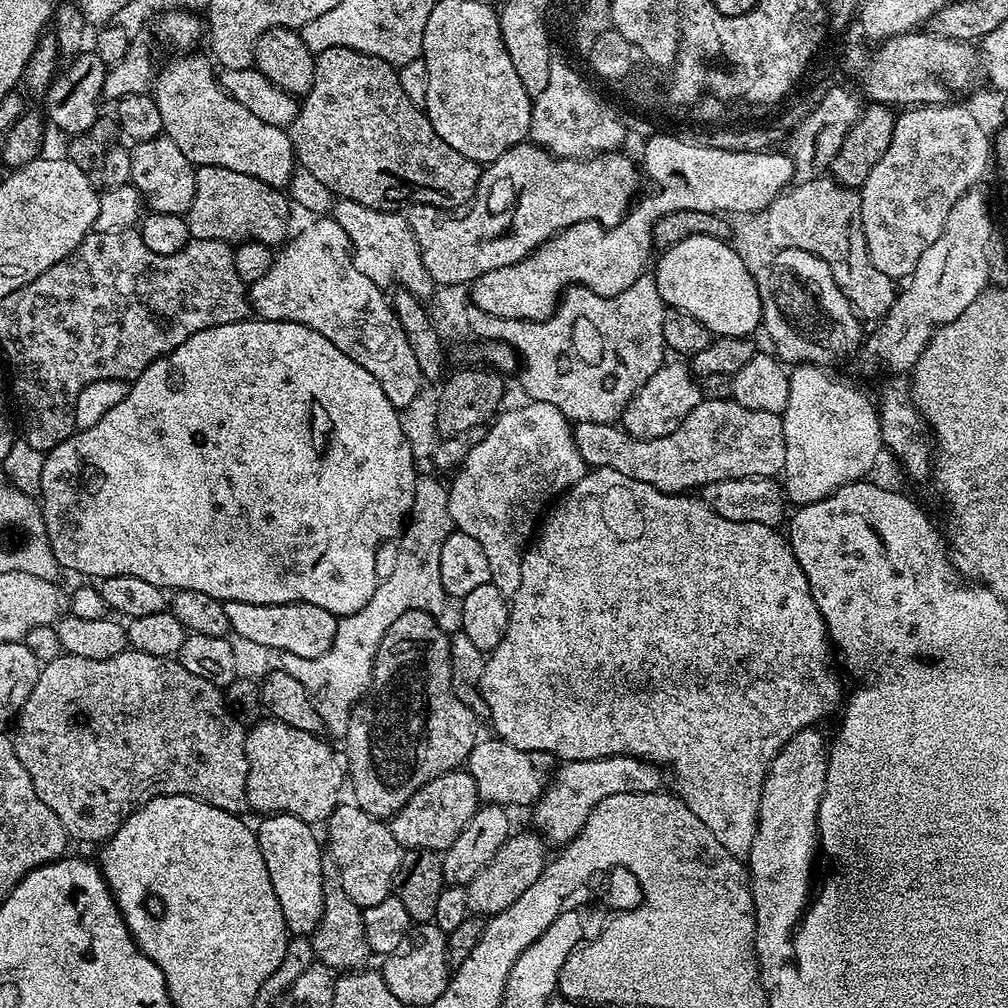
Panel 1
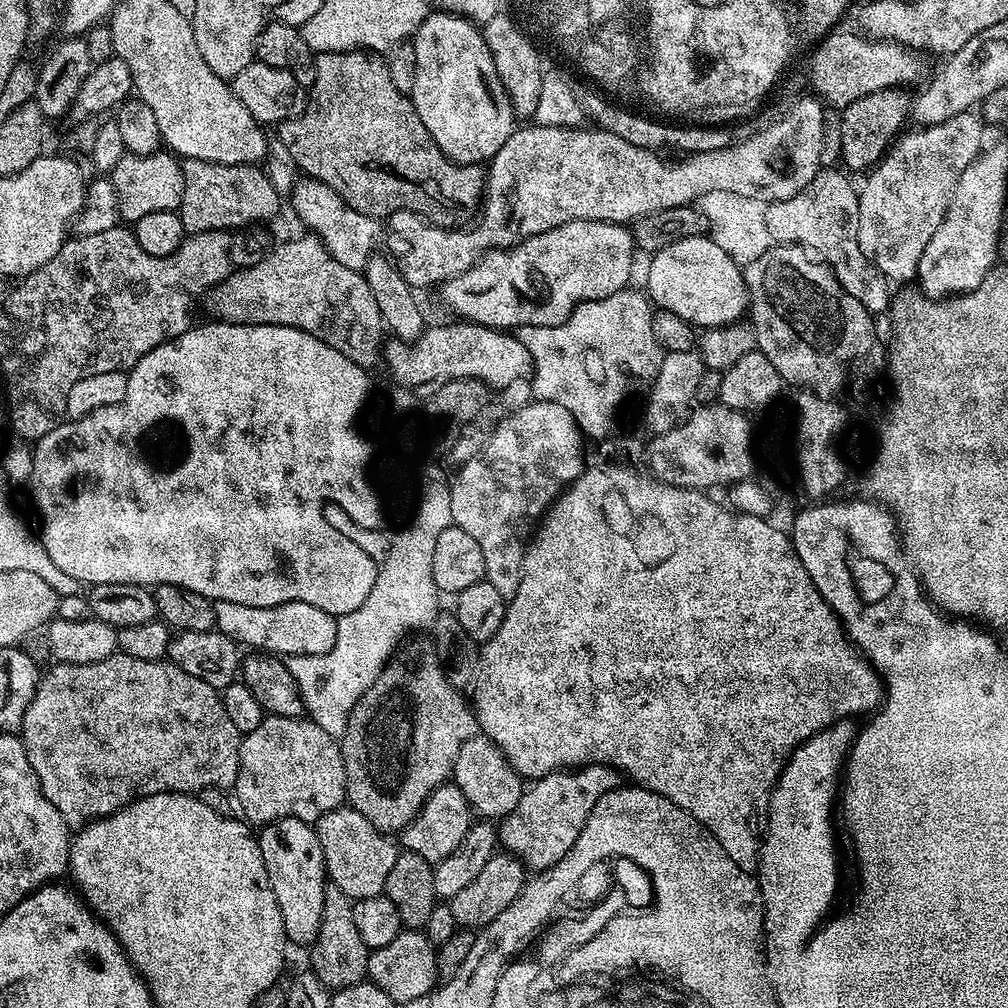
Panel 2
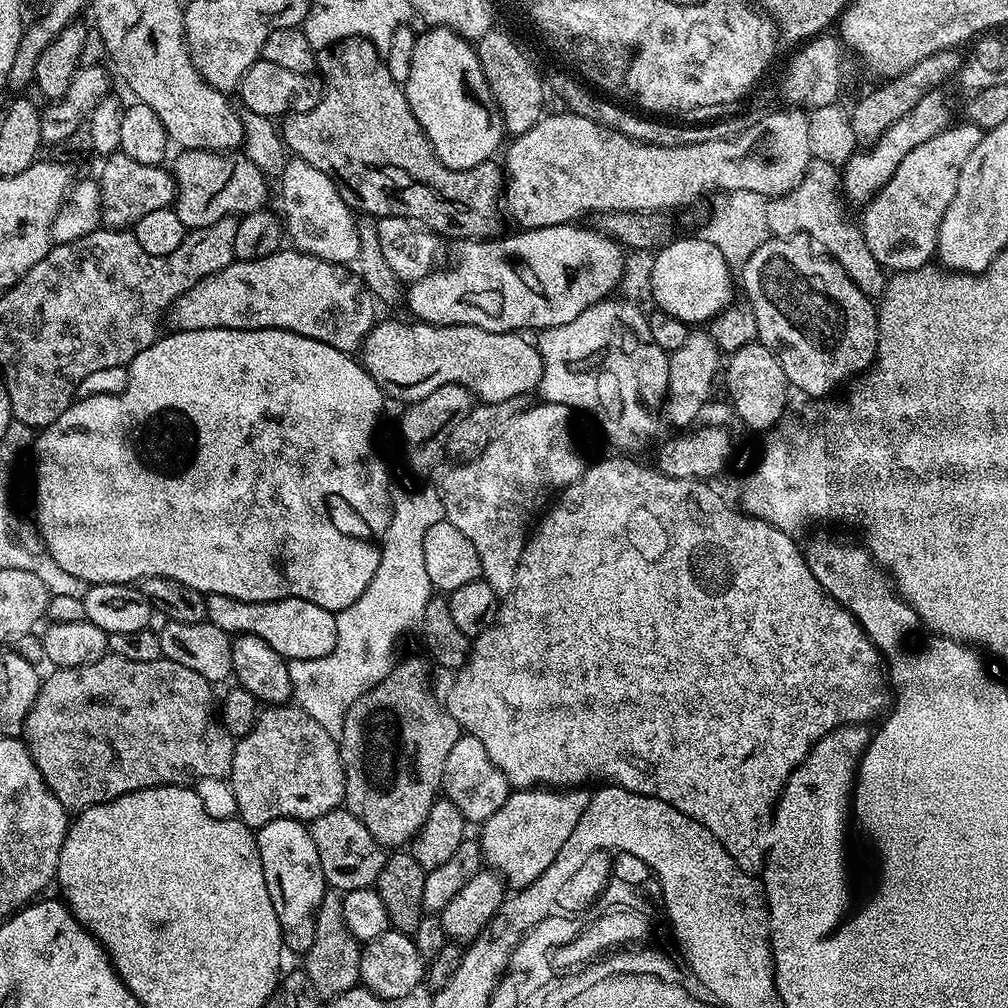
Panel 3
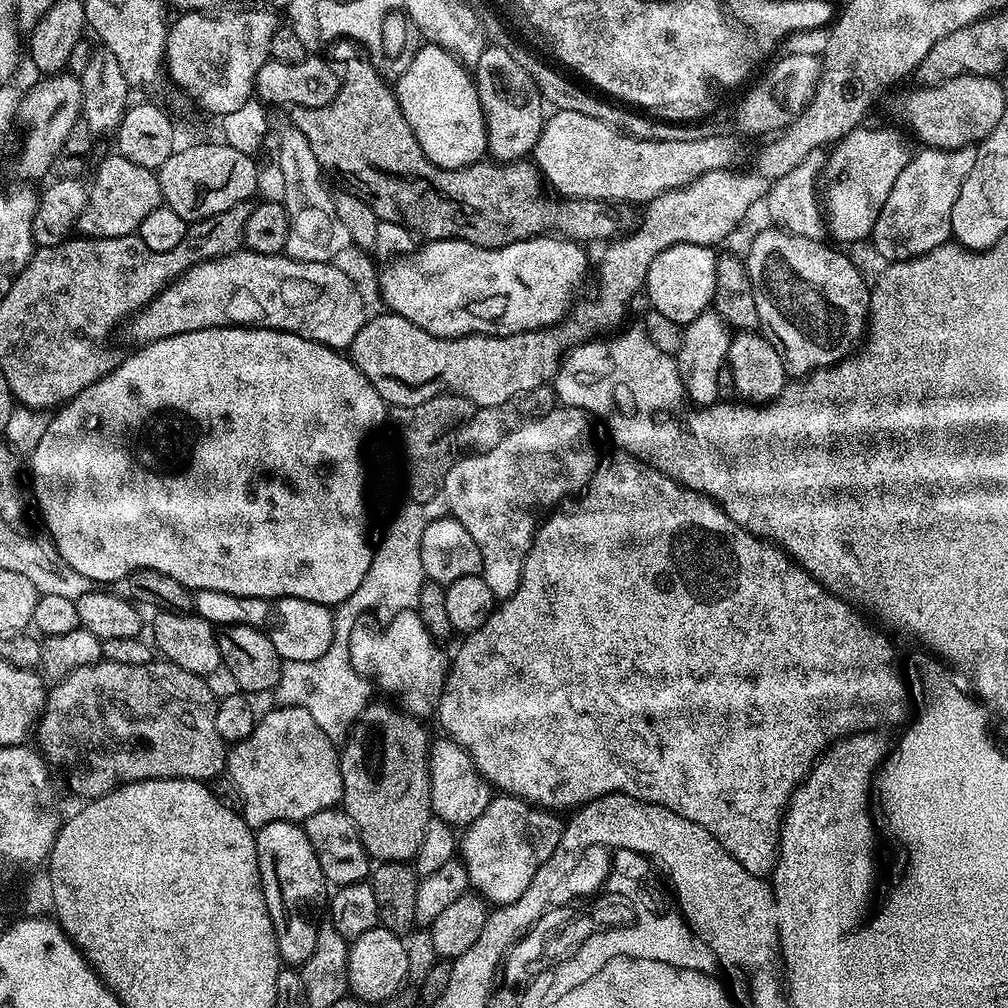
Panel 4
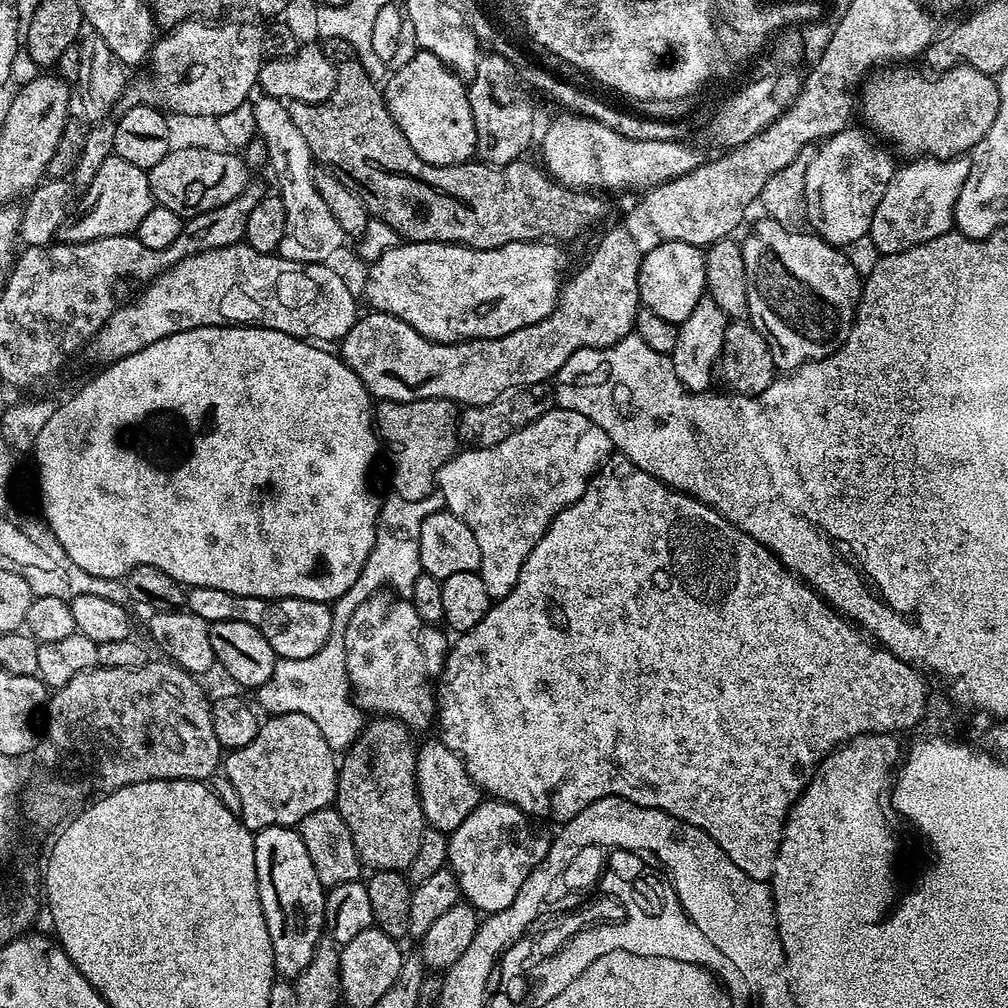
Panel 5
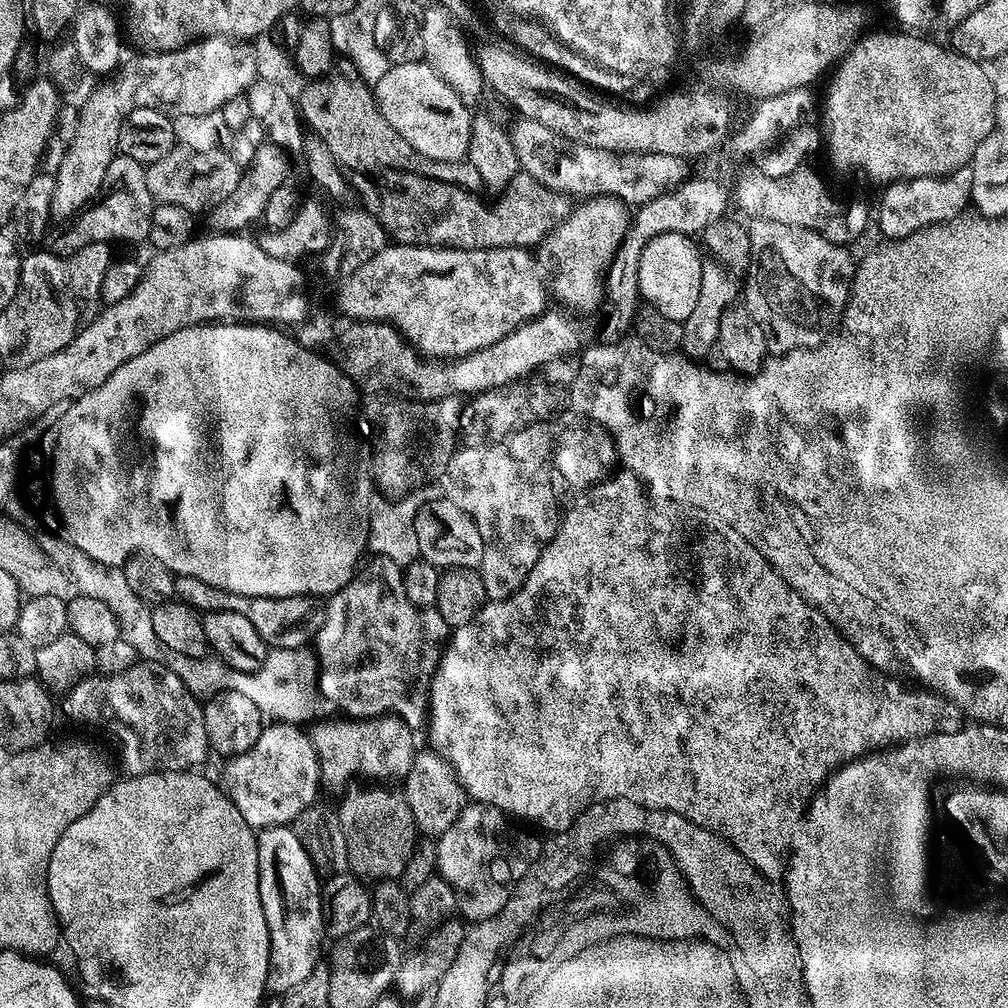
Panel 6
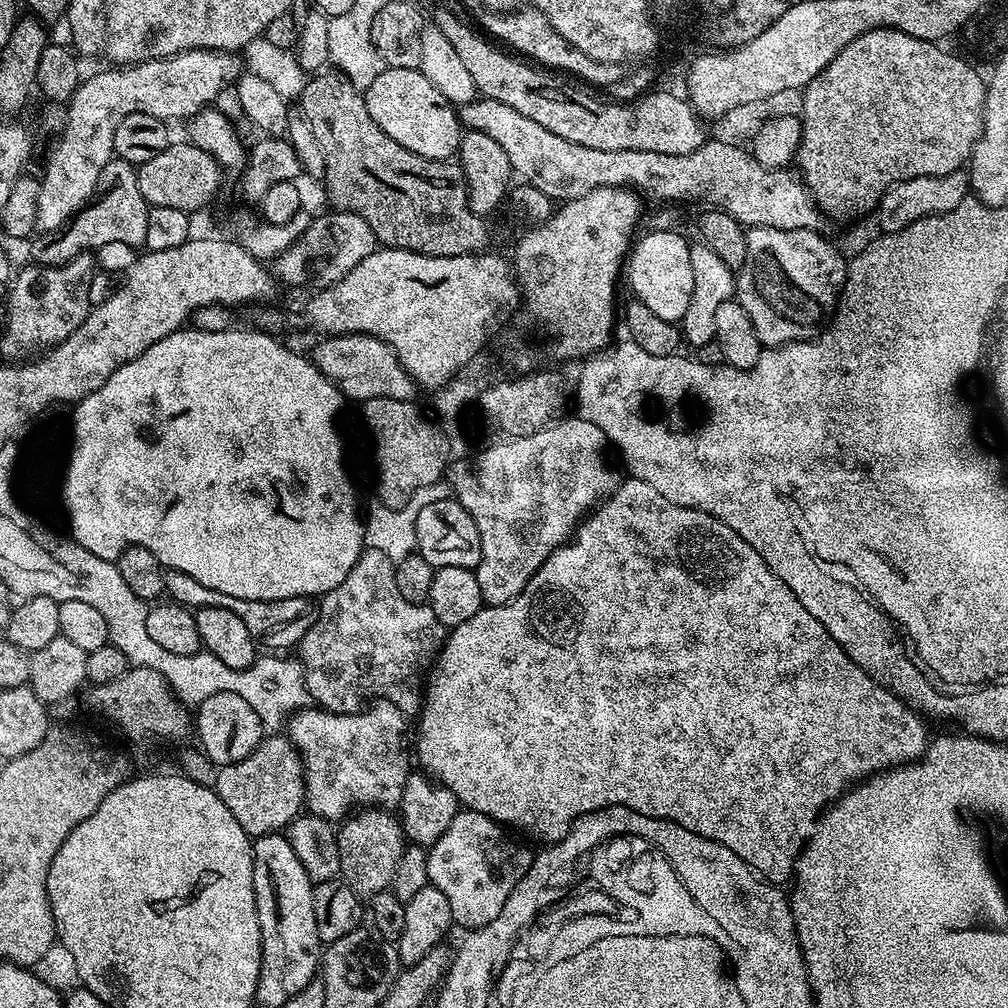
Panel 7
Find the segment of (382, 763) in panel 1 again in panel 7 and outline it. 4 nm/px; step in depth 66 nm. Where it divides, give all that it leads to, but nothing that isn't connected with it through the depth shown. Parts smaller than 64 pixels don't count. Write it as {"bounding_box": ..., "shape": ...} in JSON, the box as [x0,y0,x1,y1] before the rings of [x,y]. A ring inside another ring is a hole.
{"bounding_box":[338,806,406,898],"shape":[[[364,806],[353,811],[339,825],[338,854],[340,876],[362,898],[371,898],[379,892],[389,891],[396,873],[396,863],[402,858],[406,847],[404,827],[400,825],[399,815],[390,813],[380,806]]]}

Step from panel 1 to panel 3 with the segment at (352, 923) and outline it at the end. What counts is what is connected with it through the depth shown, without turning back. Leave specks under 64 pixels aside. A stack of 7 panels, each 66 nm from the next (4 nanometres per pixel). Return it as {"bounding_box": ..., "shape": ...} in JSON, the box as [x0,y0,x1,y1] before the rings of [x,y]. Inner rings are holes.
{"bounding_box":[302,890,362,1001],"shape":[[[335,890],[325,891],[316,915],[314,946],[310,946],[310,950],[302,956],[302,971],[310,978],[316,993],[325,1001],[330,1001],[360,984],[362,945],[354,938],[354,934],[350,934],[350,926],[346,926],[346,918],[342,916],[343,901],[341,893]]]}

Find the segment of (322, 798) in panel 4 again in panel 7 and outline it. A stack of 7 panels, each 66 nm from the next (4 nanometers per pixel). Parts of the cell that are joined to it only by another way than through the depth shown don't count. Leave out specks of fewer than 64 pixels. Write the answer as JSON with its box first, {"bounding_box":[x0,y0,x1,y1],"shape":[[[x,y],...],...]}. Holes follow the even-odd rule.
{"bounding_box":[215,735,305,838],"shape":[[[265,735],[260,744],[242,762],[219,765],[215,790],[226,802],[230,814],[238,818],[238,826],[250,838],[287,829],[293,818],[305,807],[304,762],[287,735]]]}

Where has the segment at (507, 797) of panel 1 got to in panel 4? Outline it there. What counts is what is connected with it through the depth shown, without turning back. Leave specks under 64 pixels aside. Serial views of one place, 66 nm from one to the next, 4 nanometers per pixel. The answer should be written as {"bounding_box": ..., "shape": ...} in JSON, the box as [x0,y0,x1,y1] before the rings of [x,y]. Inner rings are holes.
{"bounding_box":[430,738,494,826],"shape":[[[443,738],[435,741],[430,752],[432,811],[439,819],[447,821],[453,826],[467,826],[473,824],[490,806],[494,789],[485,776],[480,775],[472,755],[463,748],[457,740]]]}

